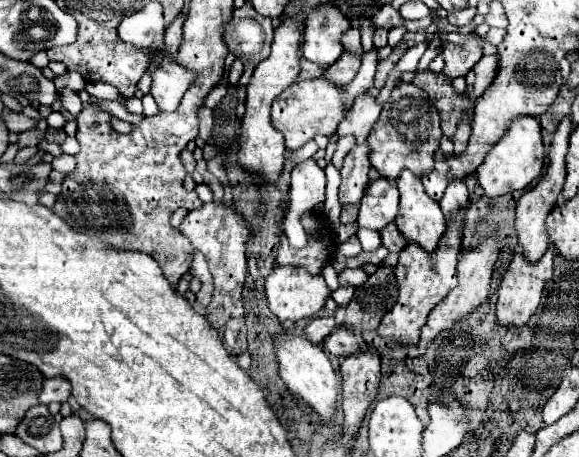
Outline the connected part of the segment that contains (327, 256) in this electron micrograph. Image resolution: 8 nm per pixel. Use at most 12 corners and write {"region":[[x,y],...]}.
{"region":[[304,213],[304,249],[292,249],[284,229],[276,265],[320,275],[334,257],[332,227],[324,215]]}

